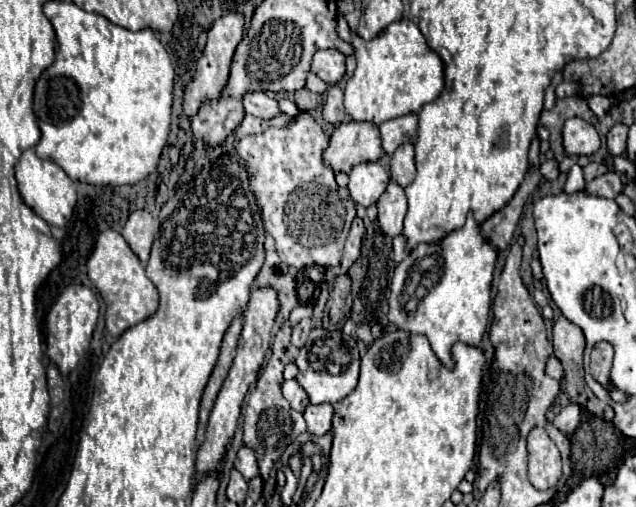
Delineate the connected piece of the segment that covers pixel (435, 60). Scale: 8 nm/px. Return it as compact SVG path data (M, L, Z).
M338 17L338 35L354 47L358 61L354 75L346 81L344 87L344 105L352 121L380 125L394 117L418 113L426 103L436 101L444 89L442 59L428 47L422 31L410 19L394 21L374 39L364 41L350 29L346 19Z

